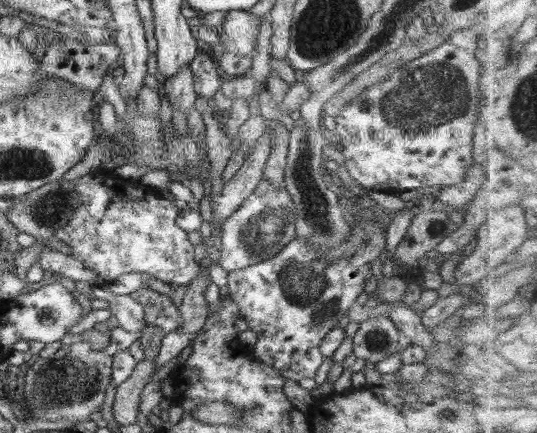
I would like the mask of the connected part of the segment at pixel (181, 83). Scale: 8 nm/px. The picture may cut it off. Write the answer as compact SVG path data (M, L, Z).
M184 66L178 74L175 74L170 78L166 78L163 82L171 106L177 108L180 112L185 112L187 117L188 112L190 112L190 110L192 110L192 106L194 106L194 100L196 100L197 96L194 90L193 78L194 75L191 68L189 66Z

